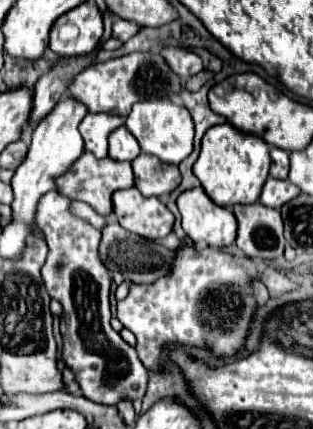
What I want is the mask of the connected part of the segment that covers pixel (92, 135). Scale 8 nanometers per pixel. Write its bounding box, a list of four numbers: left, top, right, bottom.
[80,114,124,158]

